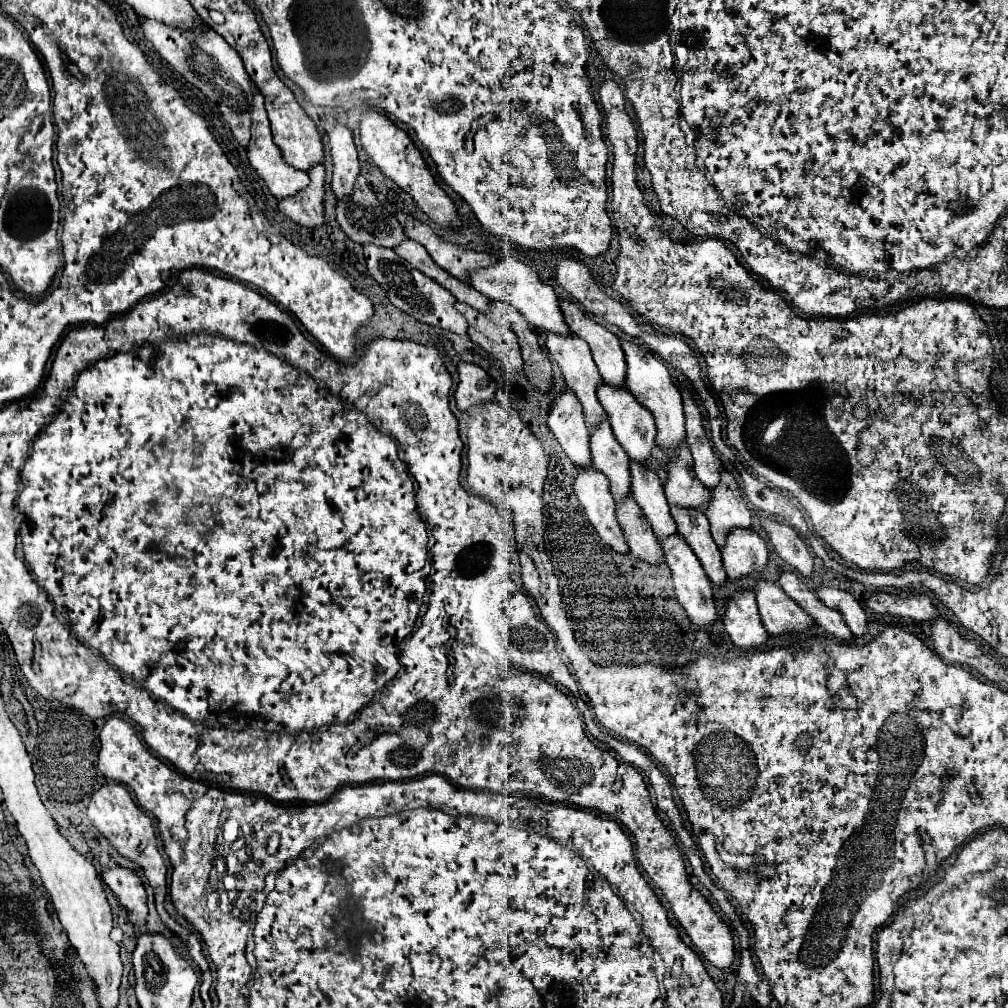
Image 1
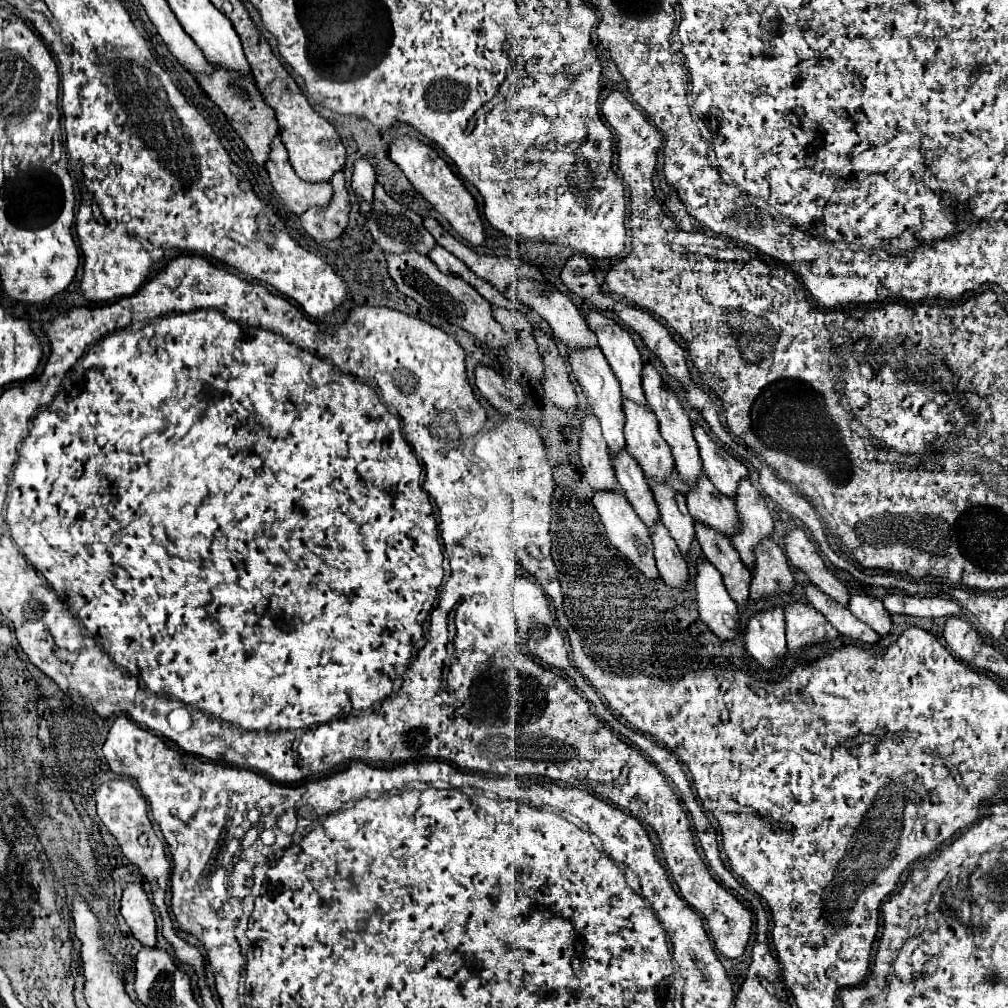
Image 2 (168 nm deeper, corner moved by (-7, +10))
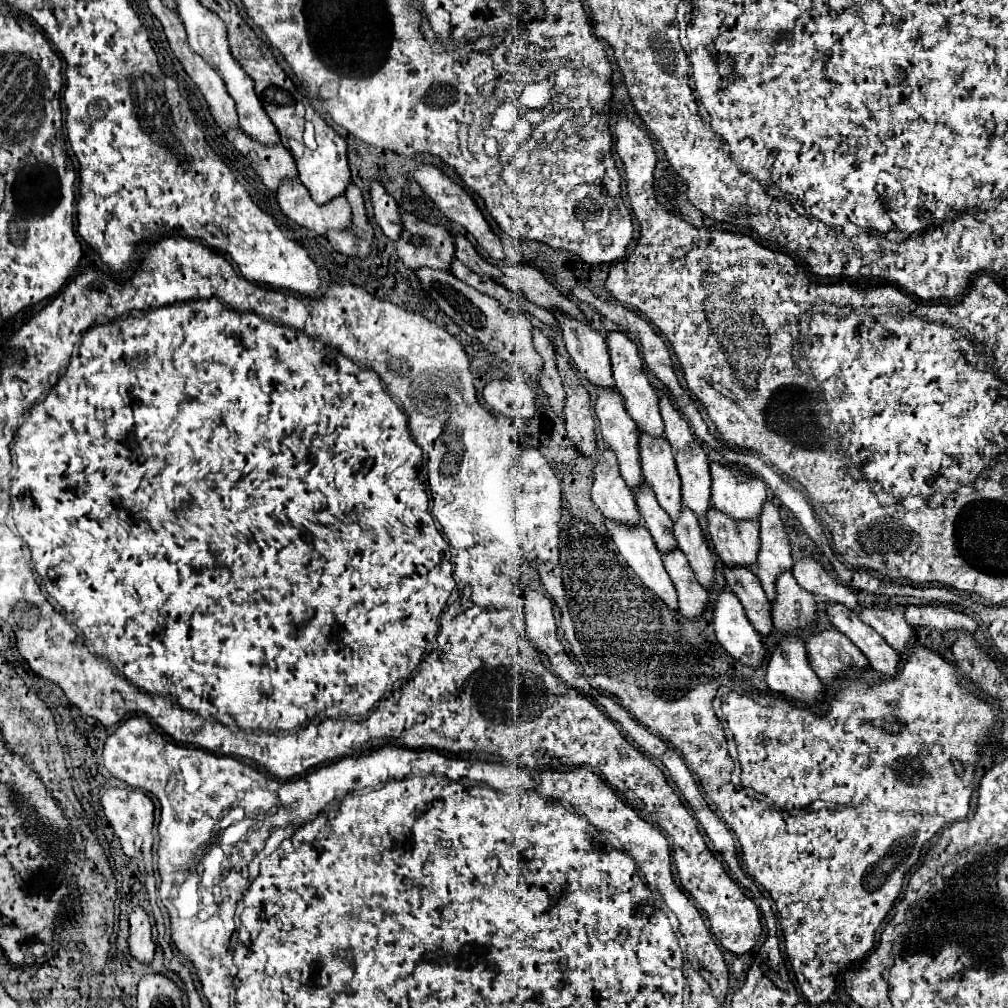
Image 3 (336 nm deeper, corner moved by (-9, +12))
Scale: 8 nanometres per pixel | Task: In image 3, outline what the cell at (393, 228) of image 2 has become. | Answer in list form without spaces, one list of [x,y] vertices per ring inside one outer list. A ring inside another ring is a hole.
[[[399,210],[401,234],[395,240],[397,256],[409,266],[429,266],[437,270],[449,270],[453,260],[451,234],[437,224],[417,220],[413,214]]]

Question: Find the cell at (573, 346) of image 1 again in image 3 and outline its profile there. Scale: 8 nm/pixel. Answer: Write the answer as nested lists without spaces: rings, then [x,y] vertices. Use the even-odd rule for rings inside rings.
[[[595,386],[595,414],[599,418],[599,426],[601,426],[601,436],[605,440],[605,444],[617,454],[619,460],[619,470],[623,480],[629,484],[629,488],[635,488],[639,484],[643,484],[643,474],[639,468],[639,450],[637,450],[637,442],[639,442],[639,430],[637,424],[633,422],[633,418],[627,414],[625,410],[625,400],[621,398],[621,394],[615,388],[605,388],[605,386]]]

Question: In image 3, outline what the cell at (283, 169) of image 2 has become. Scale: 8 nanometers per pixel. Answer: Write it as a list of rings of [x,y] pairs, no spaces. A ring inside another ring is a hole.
[[[299,178],[285,180],[277,190],[277,200],[285,216],[289,216],[299,226],[315,230],[317,234],[325,234],[331,228],[349,228],[351,208],[347,200],[343,196],[337,196],[333,202],[317,204]]]

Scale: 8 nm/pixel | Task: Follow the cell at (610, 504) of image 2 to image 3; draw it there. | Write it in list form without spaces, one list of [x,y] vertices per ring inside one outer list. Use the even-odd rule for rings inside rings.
[[[605,520],[605,526],[619,550],[619,554],[627,560],[627,564],[637,572],[637,576],[641,578],[641,582],[645,586],[649,586],[651,590],[657,592],[659,598],[663,598],[663,602],[667,606],[673,606],[673,610],[677,608],[677,594],[675,594],[675,588],[673,588],[673,582],[667,574],[667,570],[663,568],[663,562],[661,562],[661,552],[657,550],[655,542],[653,542],[653,536],[649,534],[647,528],[635,524],[635,526],[629,526],[629,524],[621,524],[621,522],[613,522],[613,520]]]

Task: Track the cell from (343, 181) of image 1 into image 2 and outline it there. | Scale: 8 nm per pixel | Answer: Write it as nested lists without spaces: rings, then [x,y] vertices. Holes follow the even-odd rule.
[[[357,160],[353,168],[353,182],[351,188],[355,190],[359,198],[359,206],[363,214],[371,214],[371,204],[373,204],[373,186],[375,186],[375,170],[367,160]]]

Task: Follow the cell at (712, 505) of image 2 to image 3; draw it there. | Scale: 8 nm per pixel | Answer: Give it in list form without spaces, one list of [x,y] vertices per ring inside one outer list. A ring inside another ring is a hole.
[[[709,506],[705,518],[713,548],[727,566],[755,566],[759,550],[757,520],[735,520],[713,506]]]

